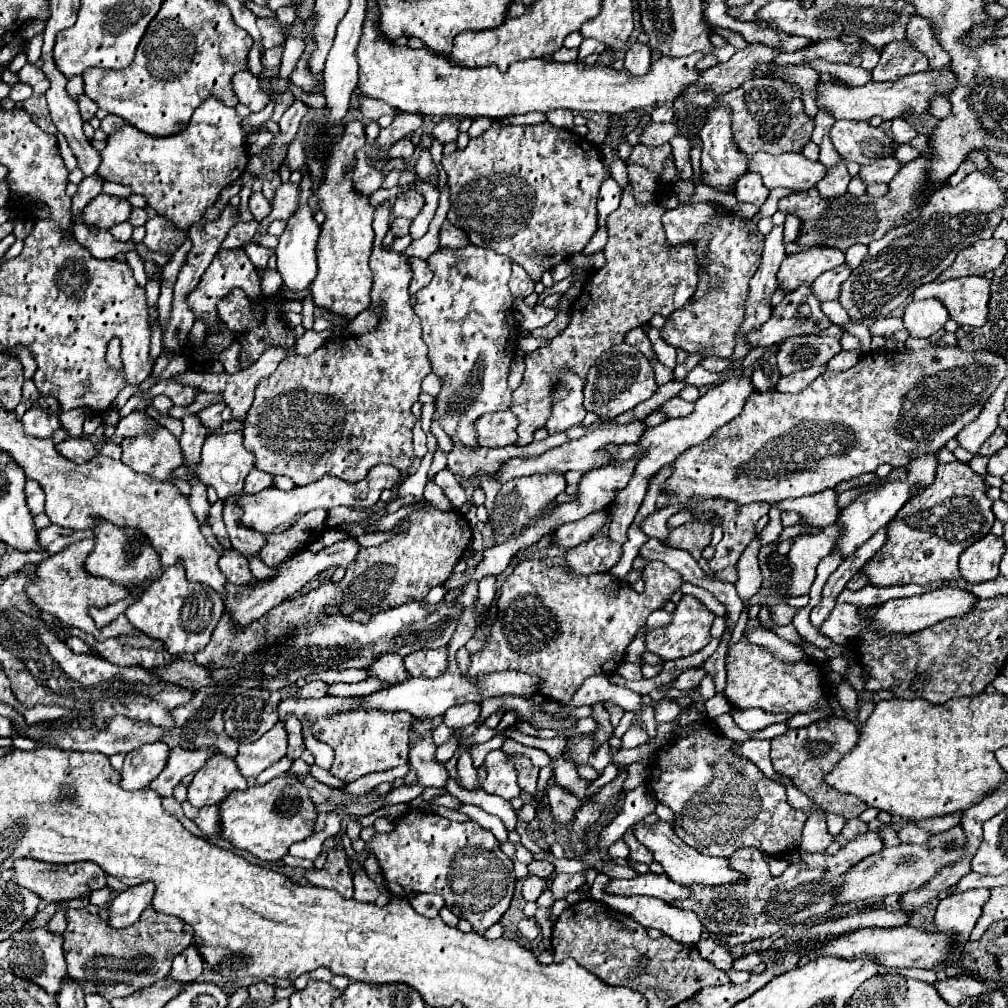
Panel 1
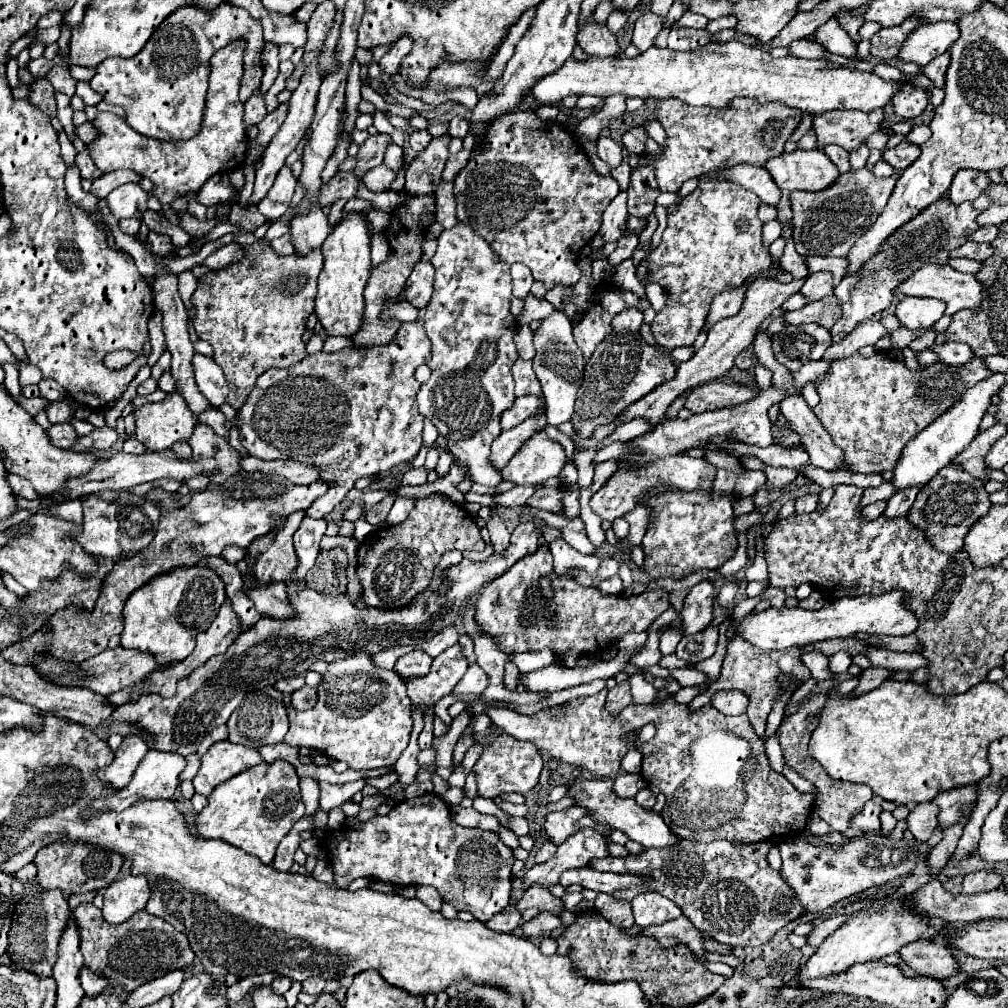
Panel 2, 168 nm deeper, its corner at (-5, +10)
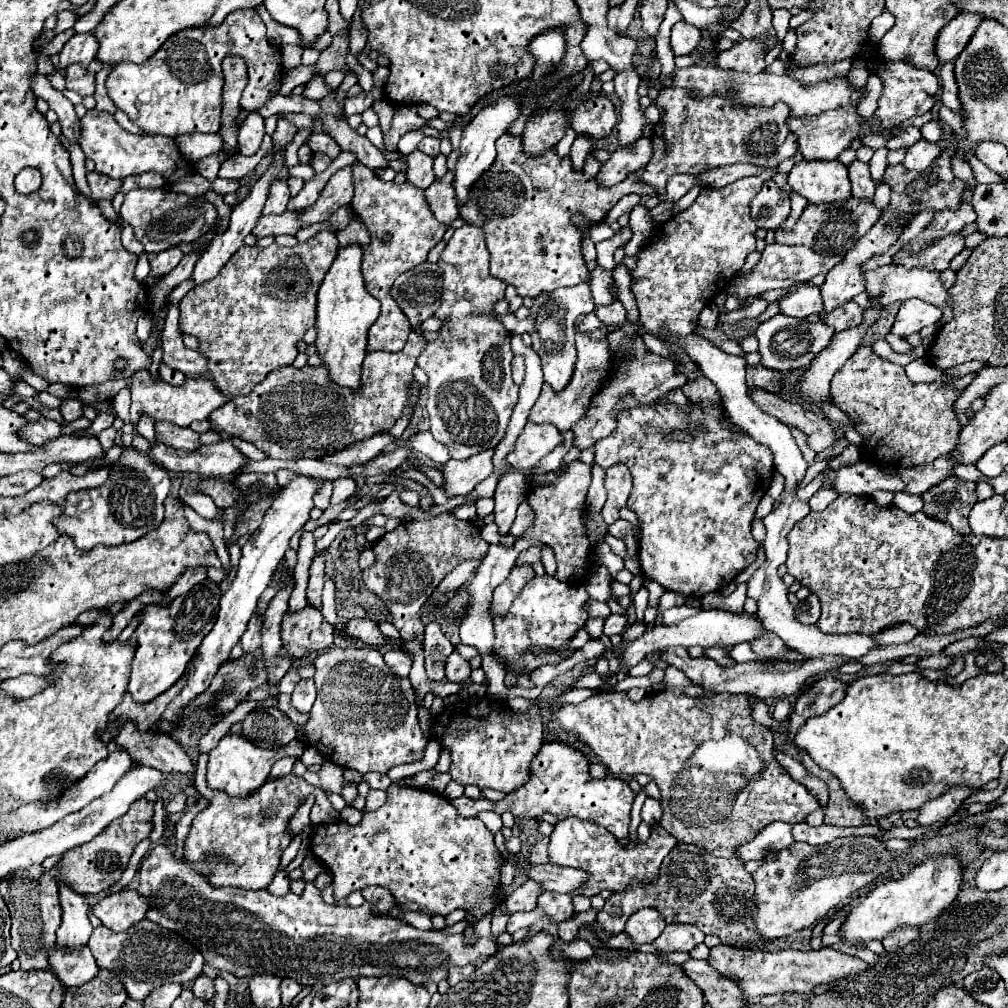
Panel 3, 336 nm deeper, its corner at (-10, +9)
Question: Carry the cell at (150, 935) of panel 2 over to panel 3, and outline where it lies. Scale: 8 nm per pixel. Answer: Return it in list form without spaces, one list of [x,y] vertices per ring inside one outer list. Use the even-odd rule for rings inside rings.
[[[142,920],[126,932],[112,932],[104,926],[98,926],[92,932],[88,946],[100,968],[120,976],[132,1000],[144,1000],[148,992],[170,982],[192,982],[202,974],[204,966],[202,954],[186,938],[182,938],[178,932],[160,928],[150,920]]]

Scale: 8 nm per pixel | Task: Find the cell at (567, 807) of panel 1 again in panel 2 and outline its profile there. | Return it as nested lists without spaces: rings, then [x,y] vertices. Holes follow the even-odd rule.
[[[573,805],[573,807],[563,809],[563,811],[547,813],[545,831],[547,831],[549,839],[553,843],[561,845],[569,835],[573,835],[579,829],[579,825],[575,825],[575,821],[581,819],[583,815],[587,815],[587,811],[583,811],[579,805]]]

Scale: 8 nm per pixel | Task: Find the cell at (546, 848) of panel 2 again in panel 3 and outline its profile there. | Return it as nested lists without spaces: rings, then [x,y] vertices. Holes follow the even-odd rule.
[[[542,838],[532,846],[532,850],[528,854],[528,860],[532,864],[548,864],[548,842],[550,842],[548,838]]]

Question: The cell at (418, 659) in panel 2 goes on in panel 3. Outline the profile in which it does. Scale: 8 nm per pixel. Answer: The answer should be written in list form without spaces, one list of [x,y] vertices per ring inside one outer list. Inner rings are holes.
[[[390,648],[384,652],[384,662],[390,666],[390,670],[402,678],[408,676],[410,668],[412,668],[412,660],[410,656],[406,656],[400,648]]]

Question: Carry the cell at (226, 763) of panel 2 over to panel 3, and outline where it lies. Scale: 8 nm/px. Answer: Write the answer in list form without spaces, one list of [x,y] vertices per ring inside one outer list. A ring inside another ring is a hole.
[[[228,732],[214,750],[210,750],[210,760],[208,760],[208,774],[206,774],[206,782],[208,788],[212,790],[222,790],[228,792],[230,796],[250,796],[252,792],[256,792],[256,788],[260,788],[260,784],[264,784],[268,780],[270,768],[276,760],[284,758],[284,756],[294,756],[300,758],[304,752],[304,744],[300,740],[292,740],[290,744],[286,744],[284,748],[256,748],[252,742],[248,742],[242,734],[232,734]]]

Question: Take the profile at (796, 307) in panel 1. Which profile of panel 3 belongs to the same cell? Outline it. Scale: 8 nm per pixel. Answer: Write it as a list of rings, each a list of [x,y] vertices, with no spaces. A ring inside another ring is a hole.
[[[846,302],[830,314],[822,314],[822,322],[832,326],[836,332],[842,332],[848,328],[860,326],[864,322],[864,310],[854,302]]]

